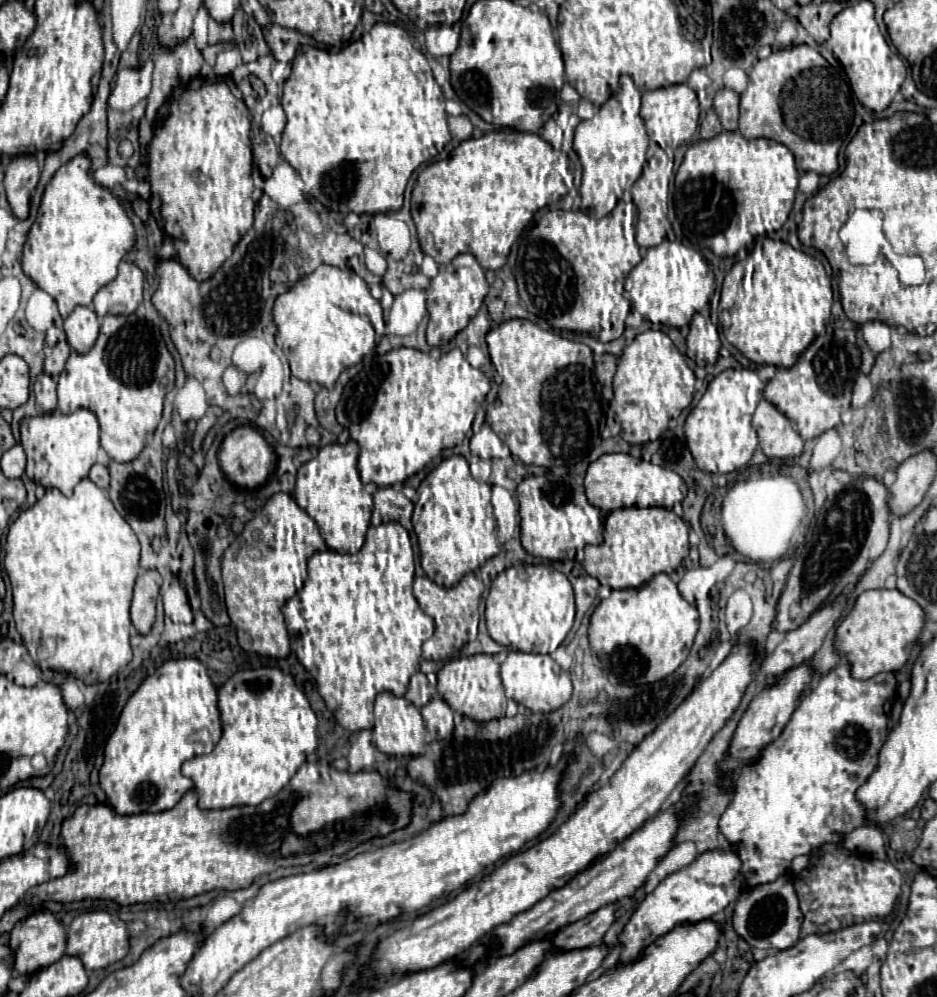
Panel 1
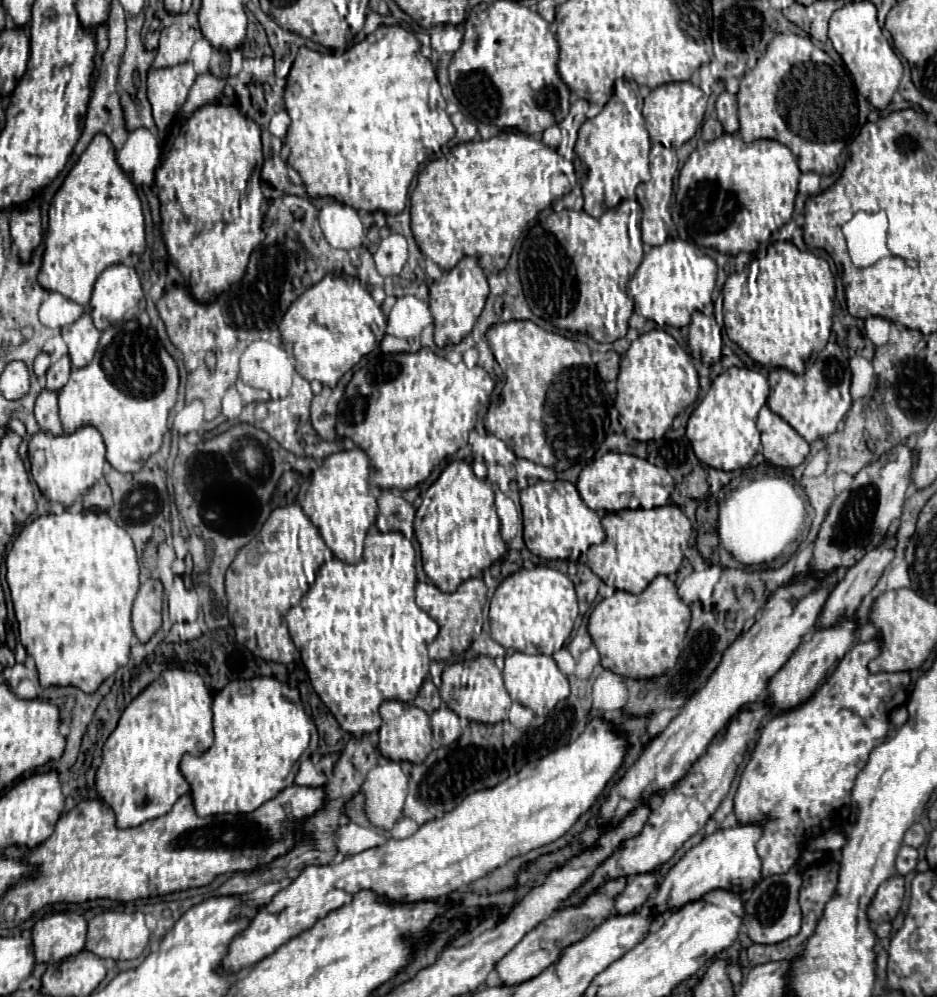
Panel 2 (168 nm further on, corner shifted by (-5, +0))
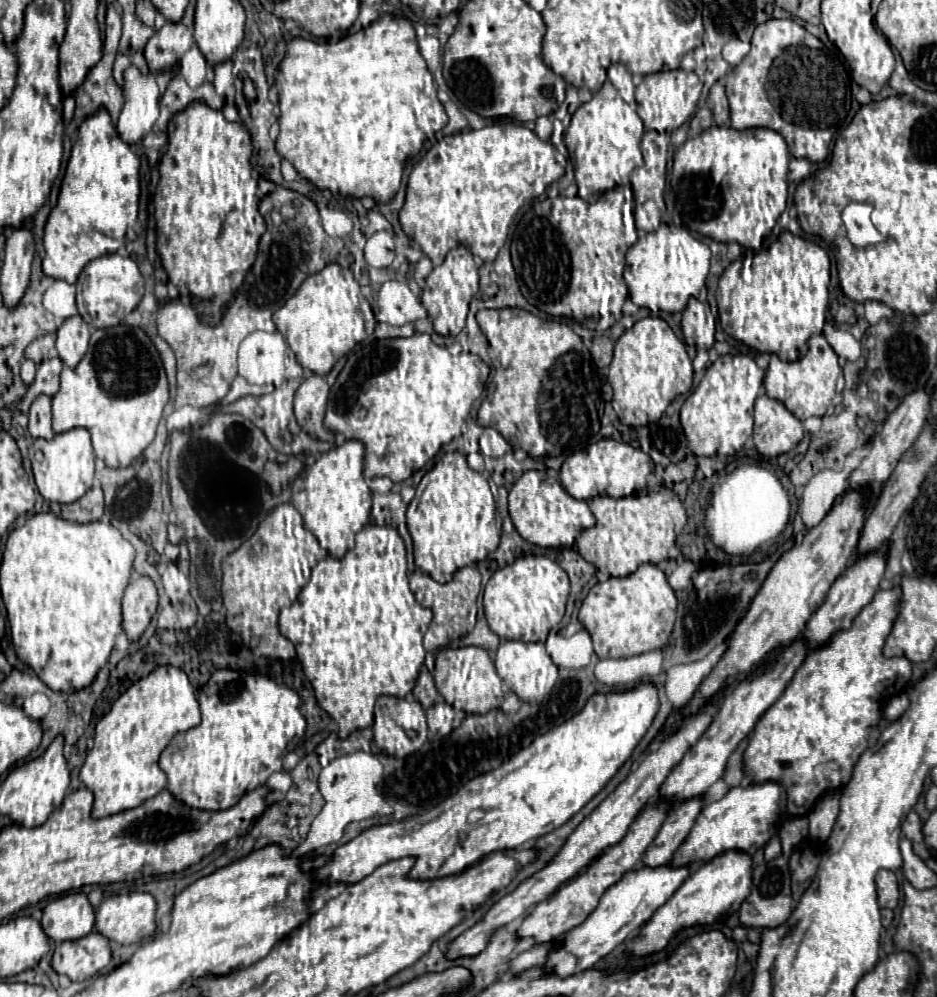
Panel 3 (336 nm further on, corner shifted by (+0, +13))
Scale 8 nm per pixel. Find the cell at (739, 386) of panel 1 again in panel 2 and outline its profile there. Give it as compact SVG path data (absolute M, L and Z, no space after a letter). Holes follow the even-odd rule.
M730 368L722 372L704 400L692 412L686 436L694 448L696 458L716 470L738 470L750 464L760 448L760 432L756 428L758 410L766 404L770 394L768 380L750 368Z

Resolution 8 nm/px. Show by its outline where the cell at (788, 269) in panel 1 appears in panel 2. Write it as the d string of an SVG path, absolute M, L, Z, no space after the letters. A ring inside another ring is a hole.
M774 242L767 248L764 258L754 258L749 266L738 274L728 276L722 296L724 296L724 324L726 334L736 342L752 360L770 366L786 368L794 374L802 374L808 358L819 348L823 348L832 332L835 277L828 262L812 252L798 250L792 242Z

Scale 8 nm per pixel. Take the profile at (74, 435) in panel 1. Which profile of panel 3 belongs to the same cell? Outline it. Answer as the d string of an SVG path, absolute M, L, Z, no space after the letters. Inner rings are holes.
M71 429L67 433L57 435L53 441L35 439L29 449L29 459L33 465L37 489L47 501L73 503L81 499L93 485L95 453L91 447L91 437L85 429Z

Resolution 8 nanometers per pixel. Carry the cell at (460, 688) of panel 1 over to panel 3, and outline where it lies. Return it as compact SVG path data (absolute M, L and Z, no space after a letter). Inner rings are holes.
M461 647L461 649L443 649L437 653L435 659L435 685L441 697L461 709L465 713L489 713L499 709L503 703L503 681L495 671L493 661L489 659L487 651L481 647Z

